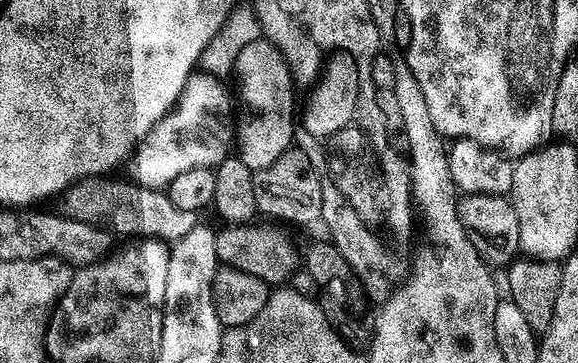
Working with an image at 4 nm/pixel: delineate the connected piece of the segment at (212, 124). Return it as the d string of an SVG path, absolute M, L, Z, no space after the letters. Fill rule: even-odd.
M201 71L190 74L184 91L178 97L178 103L167 113L166 117L158 121L156 127L147 135L136 153L136 161L139 161L138 173L141 184L150 188L165 190L166 186L192 167L208 167L214 169L224 158L231 156L236 145L236 121L230 118L230 97L221 80L209 77Z

